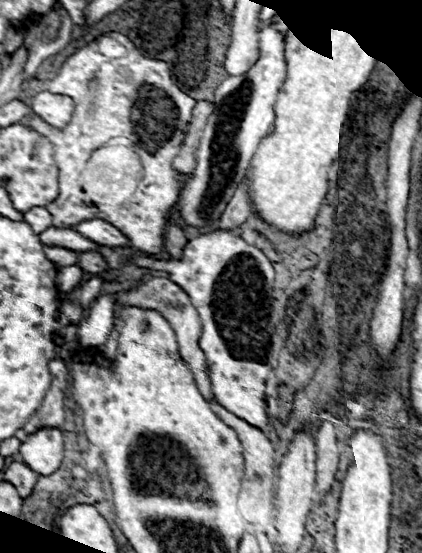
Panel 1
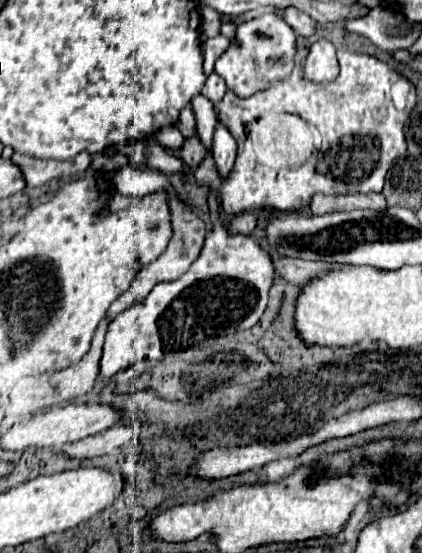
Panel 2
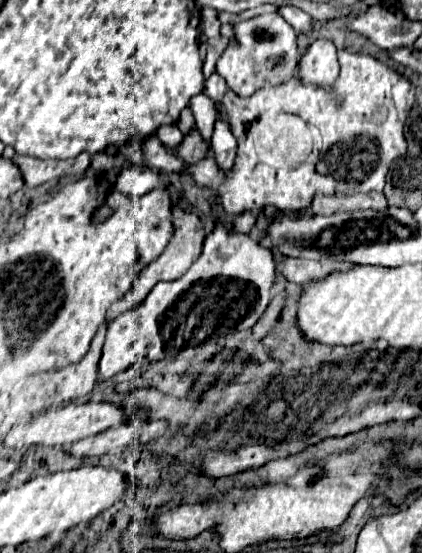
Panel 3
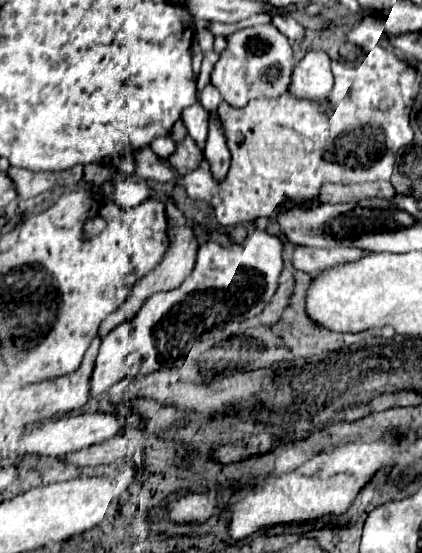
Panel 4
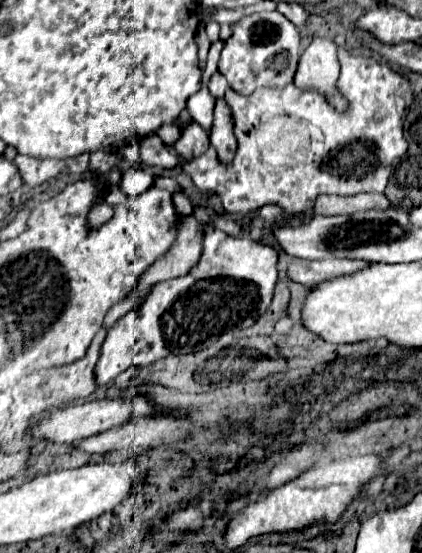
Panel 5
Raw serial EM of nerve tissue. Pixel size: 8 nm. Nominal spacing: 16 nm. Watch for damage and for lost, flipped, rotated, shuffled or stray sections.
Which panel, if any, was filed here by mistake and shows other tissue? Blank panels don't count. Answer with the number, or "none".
none

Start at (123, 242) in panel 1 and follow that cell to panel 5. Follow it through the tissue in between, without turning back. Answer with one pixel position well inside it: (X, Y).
(223, 138)

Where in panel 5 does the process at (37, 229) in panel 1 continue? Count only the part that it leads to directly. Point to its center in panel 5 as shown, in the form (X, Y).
(217, 87)

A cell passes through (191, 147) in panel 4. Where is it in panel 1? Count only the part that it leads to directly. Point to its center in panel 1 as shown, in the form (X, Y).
(94, 261)

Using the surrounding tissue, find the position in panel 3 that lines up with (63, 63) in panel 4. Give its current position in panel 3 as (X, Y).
(69, 51)

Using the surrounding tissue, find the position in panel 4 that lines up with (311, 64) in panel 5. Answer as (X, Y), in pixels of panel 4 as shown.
(305, 76)

